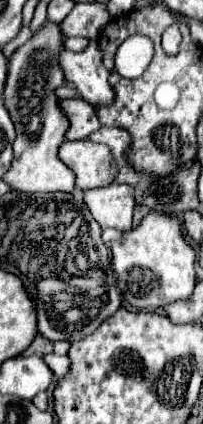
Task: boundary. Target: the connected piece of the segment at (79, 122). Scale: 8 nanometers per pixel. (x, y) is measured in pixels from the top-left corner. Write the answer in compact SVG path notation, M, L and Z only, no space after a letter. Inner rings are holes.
M67 98L67 100L59 100L59 106L69 120L67 140L85 140L85 138L89 138L89 134L93 134L97 128L101 128L101 124L97 120L97 112L87 100Z

